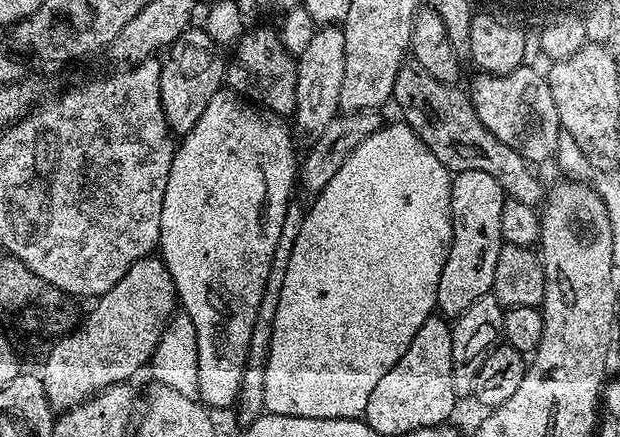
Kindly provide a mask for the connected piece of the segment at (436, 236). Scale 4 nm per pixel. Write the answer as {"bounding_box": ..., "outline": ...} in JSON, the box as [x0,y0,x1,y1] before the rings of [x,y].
{"bounding_box":[264,120,452,419],"outline":[[[396,120],[392,126],[387,124],[380,125],[377,132],[373,132],[373,136],[369,136],[369,140],[365,140],[361,144],[357,144],[357,148],[345,160],[345,164],[341,164],[341,168],[337,168],[337,176],[333,176],[333,180],[329,180],[329,184],[325,184],[325,188],[319,194],[314,195],[313,204],[310,203],[309,209],[304,216],[304,223],[301,226],[300,235],[297,236],[296,243],[293,244],[292,259],[289,260],[289,266],[285,271],[285,282],[281,287],[281,296],[277,305],[276,319],[272,324],[272,340],[269,344],[268,366],[265,368],[265,394],[264,404],[266,413],[280,414],[281,416],[297,416],[298,418],[358,418],[362,419],[367,413],[367,405],[369,404],[369,396],[373,396],[373,388],[377,388],[377,383],[381,381],[381,376],[385,376],[385,372],[389,372],[389,368],[393,368],[393,364],[397,364],[397,360],[401,360],[401,356],[409,348],[409,344],[413,340],[413,336],[421,328],[421,324],[425,324],[427,318],[432,317],[436,313],[437,307],[437,284],[441,280],[441,268],[445,268],[445,260],[447,259],[447,247],[451,245],[451,180],[452,171],[445,168],[445,164],[441,164],[441,160],[437,160],[437,156],[433,156],[433,152],[429,152],[429,148],[425,148],[422,140],[413,133],[402,121]]]}

